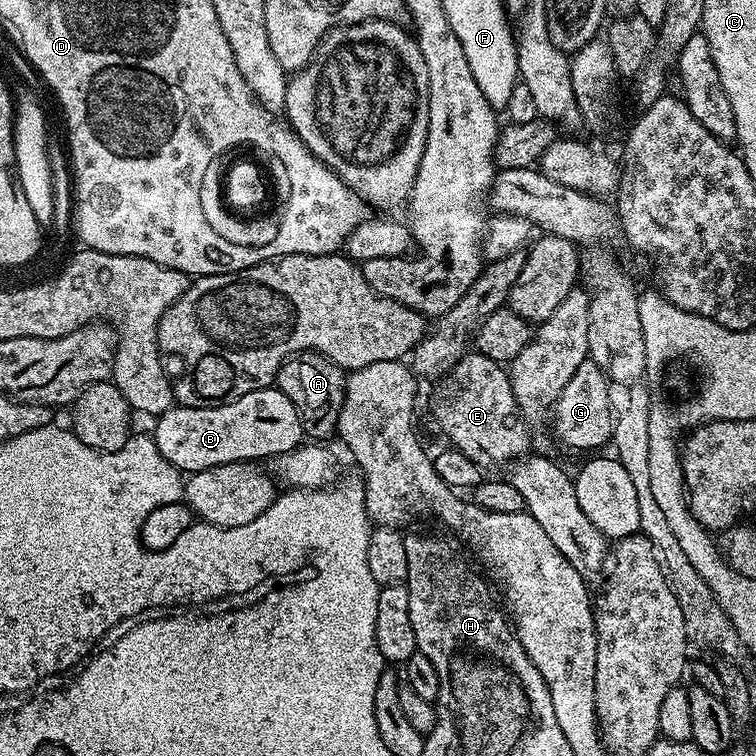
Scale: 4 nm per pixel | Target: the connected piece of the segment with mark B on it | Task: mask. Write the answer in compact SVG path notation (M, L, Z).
M276 386L242 394L242 398L222 406L173 406L161 414L155 424L154 439L162 458L166 458L173 469L180 471L181 468L184 474L223 464L259 462L263 456L275 458L299 448L305 439L298 410Z

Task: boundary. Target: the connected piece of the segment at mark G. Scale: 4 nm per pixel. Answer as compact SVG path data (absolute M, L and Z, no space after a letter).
M586 359L578 370L574 370L574 378L566 382L566 390L558 394L556 403L550 409L552 428L556 436L568 448L581 448L588 452L591 448L600 448L612 438L612 415L608 401L608 383L602 370L592 359Z

